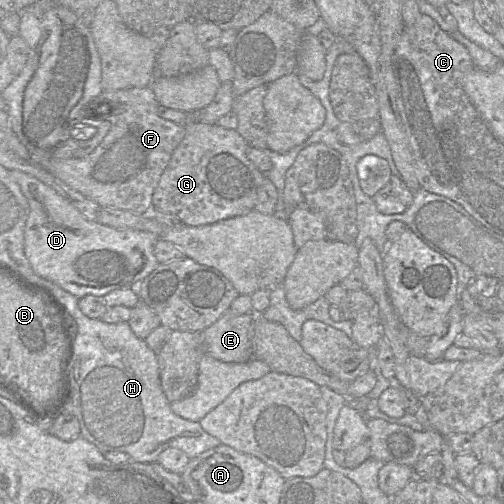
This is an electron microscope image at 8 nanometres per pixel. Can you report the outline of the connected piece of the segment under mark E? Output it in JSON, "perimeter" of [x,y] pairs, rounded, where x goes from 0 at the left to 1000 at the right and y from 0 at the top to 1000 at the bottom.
{"perimeter":[[[456,617],[397,659],[341,657],[313,694],[312,716],[321,774],[335,796],[361,794],[381,780],[393,752],[393,722],[403,702],[444,720],[484,720],[502,710],[500,665],[506,623],[470,625]]]}

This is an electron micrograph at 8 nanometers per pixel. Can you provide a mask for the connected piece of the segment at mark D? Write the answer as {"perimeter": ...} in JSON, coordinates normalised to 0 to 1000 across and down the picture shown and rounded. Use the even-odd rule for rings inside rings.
{"perimeter":[[[18,337],[58,409],[48,452],[48,502],[73,548],[115,565],[159,593],[173,585],[208,587],[232,573],[260,571],[274,585],[274,563],[315,524],[306,490],[317,470],[294,458],[232,454],[169,431],[131,393],[73,353],[38,337]]]}

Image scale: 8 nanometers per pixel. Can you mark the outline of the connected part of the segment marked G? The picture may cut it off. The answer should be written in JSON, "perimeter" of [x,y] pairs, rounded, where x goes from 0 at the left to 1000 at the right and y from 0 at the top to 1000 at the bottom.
{"perimeter":[[[379,238],[367,248],[367,266],[343,300],[304,383],[302,415],[347,427],[357,442],[403,448],[488,425],[504,415],[512,373],[528,351],[490,310],[488,278],[468,256],[450,256],[429,244]]]}

